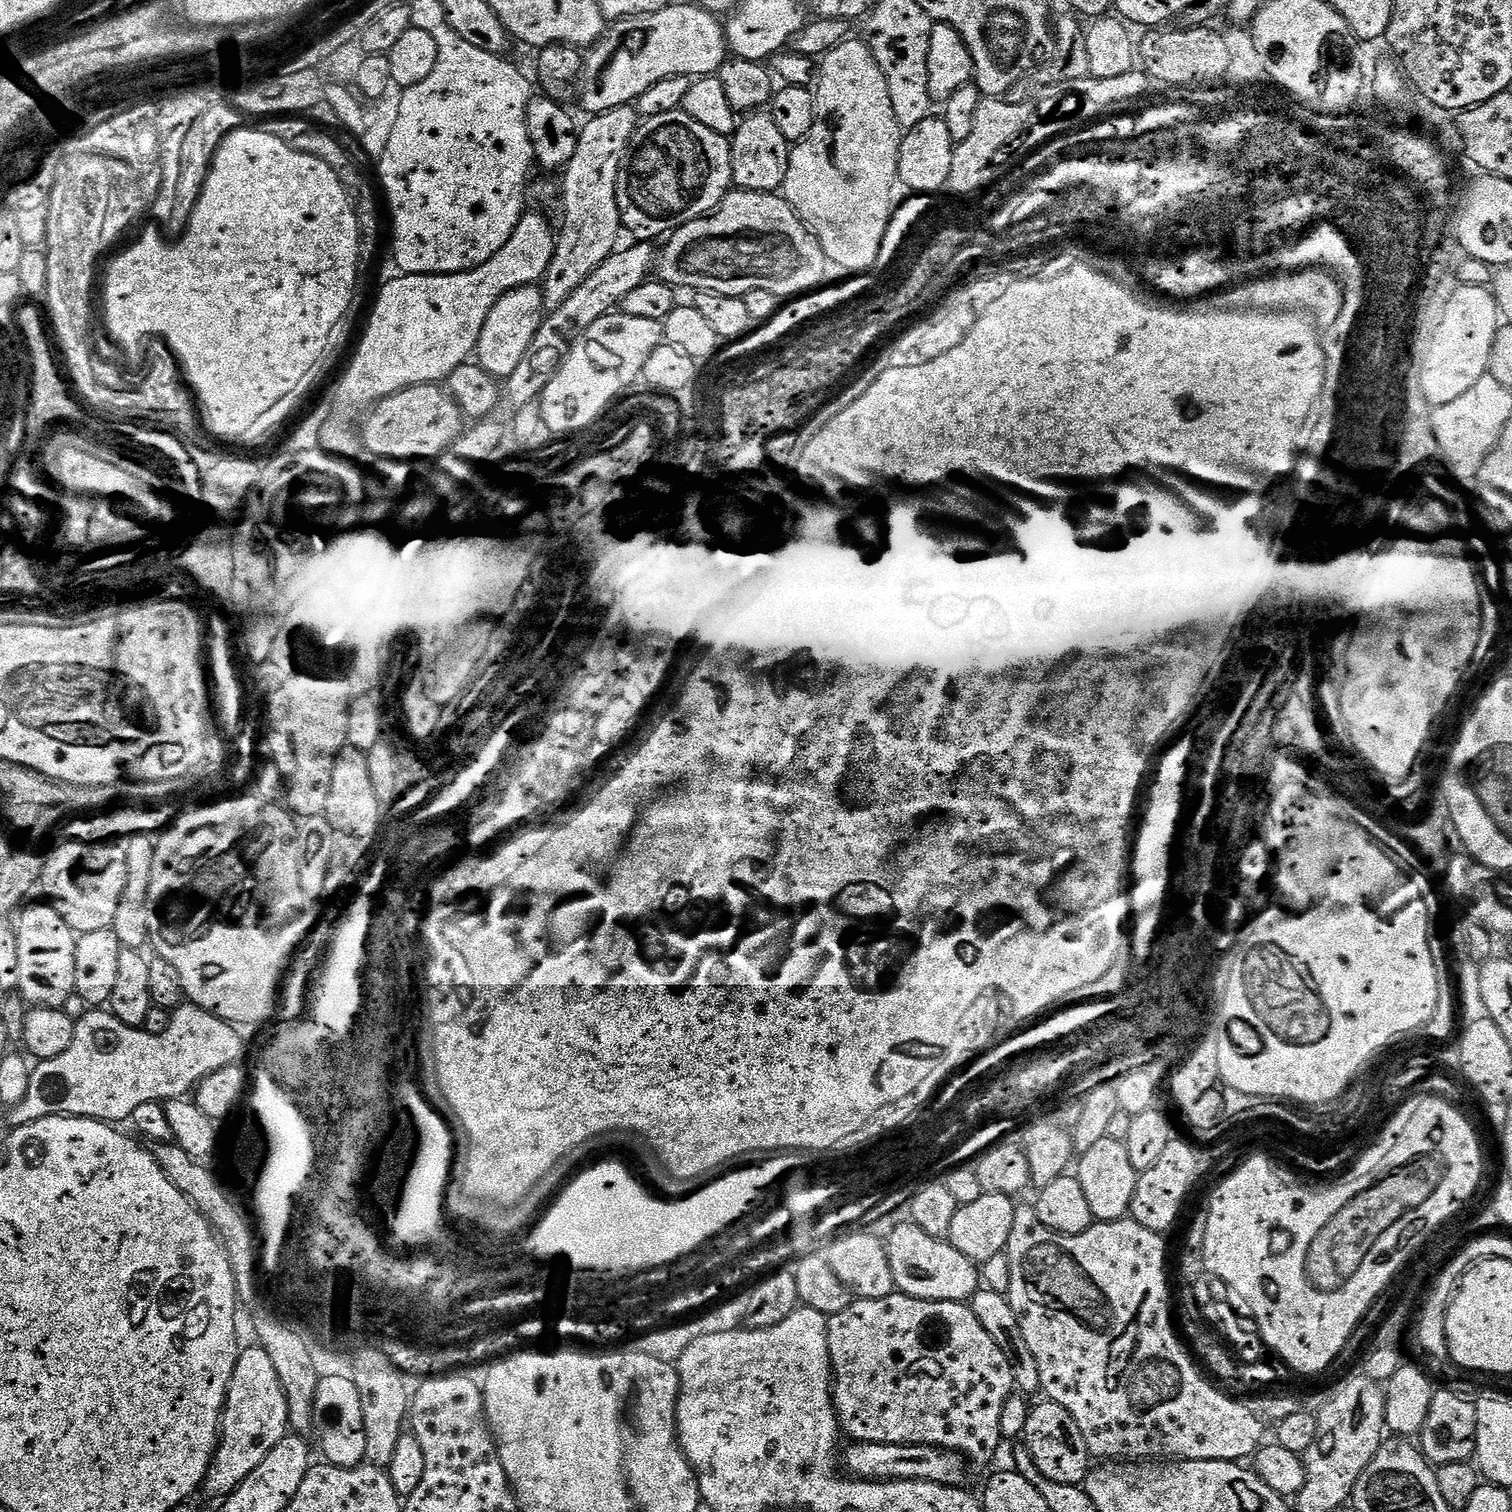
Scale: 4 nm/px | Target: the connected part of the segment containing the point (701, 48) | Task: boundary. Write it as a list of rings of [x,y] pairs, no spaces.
[[[670,2],[662,10],[654,10],[650,14],[638,14],[613,20],[605,27],[603,34],[583,53],[578,77],[580,104],[588,114],[614,110],[623,104],[632,104],[650,86],[654,86],[654,82],[662,82],[662,78],[671,76],[695,78],[719,73],[729,52],[721,17],[691,2],[685,4]]]

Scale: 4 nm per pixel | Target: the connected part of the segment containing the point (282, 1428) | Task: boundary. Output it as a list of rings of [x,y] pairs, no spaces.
[[[259,1346],[245,1347],[230,1378],[228,1402],[224,1405],[220,1422],[220,1439],[216,1453],[212,1455],[212,1464],[208,1467],[208,1477],[202,1485],[203,1491],[217,1498],[231,1495],[289,1432],[286,1394],[270,1354],[266,1354],[266,1350]]]

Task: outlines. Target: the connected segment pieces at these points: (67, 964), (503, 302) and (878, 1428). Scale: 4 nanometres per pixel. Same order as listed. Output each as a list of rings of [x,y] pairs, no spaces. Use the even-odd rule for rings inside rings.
[[[29,903],[19,913],[20,921],[17,919],[14,924],[18,942],[18,991],[25,1005],[63,1009],[64,1003],[76,995],[74,950],[78,933],[51,903],[43,903]]]
[[[523,284],[504,292],[502,298],[494,302],[494,310],[486,314],[486,326],[482,326],[482,334],[476,343],[478,363],[497,378],[514,374],[514,370],[518,370],[518,362],[526,358],[530,342],[534,342],[534,334],[538,334],[543,326],[545,315],[544,293],[536,284]]]
[[[894,1291],[886,1298],[853,1299],[846,1310],[828,1317],[828,1349],[832,1363],[832,1404],[836,1408],[836,1418],[840,1421],[840,1431],[852,1442],[874,1442],[875,1444],[925,1444],[949,1448],[959,1452],[973,1465],[988,1464],[996,1456],[1002,1445],[1000,1423],[1002,1422],[1002,1406],[1014,1395],[1014,1374],[1010,1370],[1010,1362],[986,1334],[986,1329],[978,1318],[974,1318],[974,1310],[967,1303],[958,1300],[923,1300],[907,1296],[905,1292]]]

